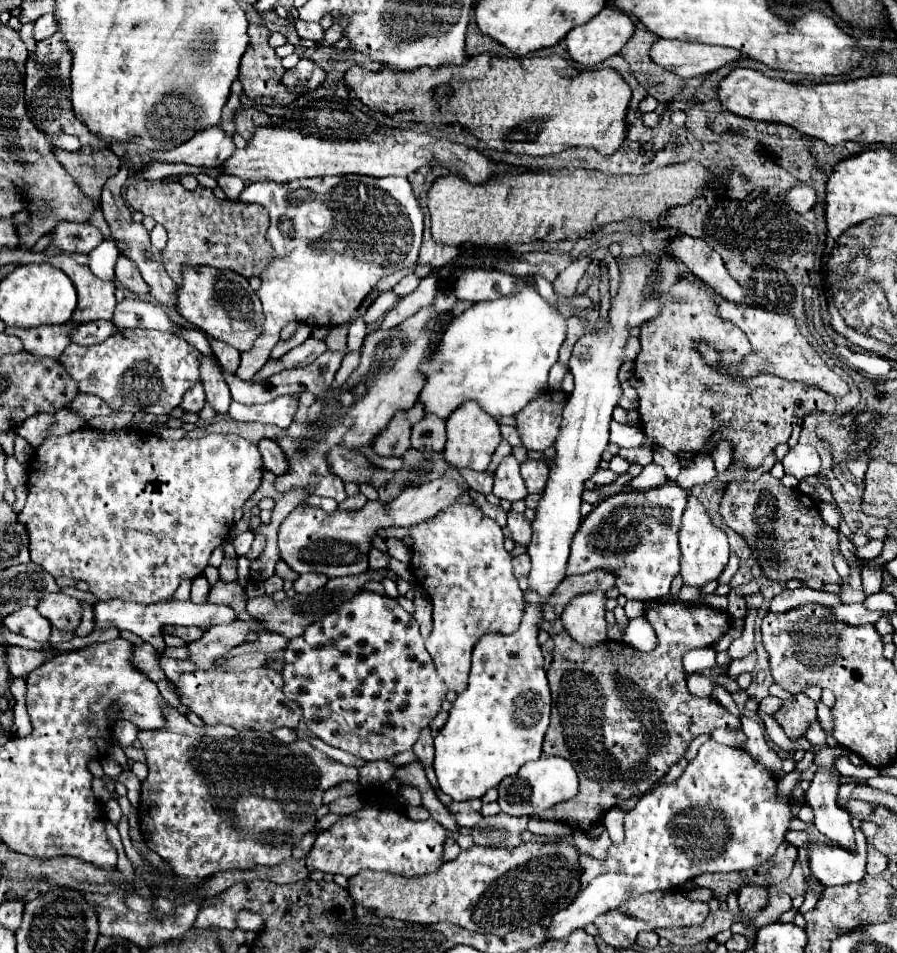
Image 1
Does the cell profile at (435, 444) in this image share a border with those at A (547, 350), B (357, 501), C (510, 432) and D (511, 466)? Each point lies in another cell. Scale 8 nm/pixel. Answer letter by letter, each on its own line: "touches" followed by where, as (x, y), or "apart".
A: touches (436, 415)
B: apart
C: apart
D: apart

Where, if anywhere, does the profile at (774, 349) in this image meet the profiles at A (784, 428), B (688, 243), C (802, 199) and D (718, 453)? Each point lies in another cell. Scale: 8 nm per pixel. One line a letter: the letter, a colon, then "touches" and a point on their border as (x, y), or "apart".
A: touches (782, 378)
B: touches (729, 300)
C: apart
D: apart

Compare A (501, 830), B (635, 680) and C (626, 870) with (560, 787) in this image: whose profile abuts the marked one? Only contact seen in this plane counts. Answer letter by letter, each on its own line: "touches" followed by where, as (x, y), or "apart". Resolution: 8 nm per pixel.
A: touches (515, 815)
B: touches (575, 771)
C: apart

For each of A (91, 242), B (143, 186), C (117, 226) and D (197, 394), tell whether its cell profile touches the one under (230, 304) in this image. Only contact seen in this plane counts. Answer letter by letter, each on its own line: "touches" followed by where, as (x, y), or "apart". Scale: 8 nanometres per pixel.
A: apart
B: touches (211, 266)
C: touches (175, 296)
D: apart

